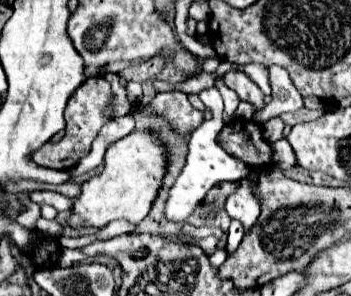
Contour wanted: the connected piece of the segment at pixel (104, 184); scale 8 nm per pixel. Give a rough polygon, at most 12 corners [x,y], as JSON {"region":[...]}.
{"region":[[146,130],[116,140],[82,184],[70,228],[138,224],[166,172]]}

